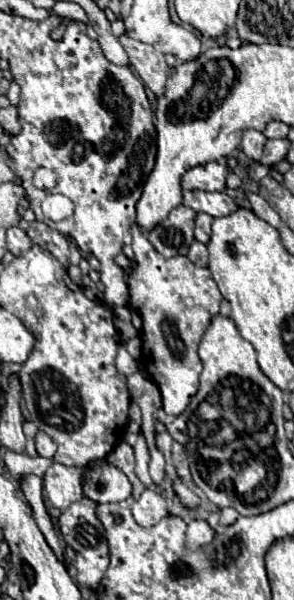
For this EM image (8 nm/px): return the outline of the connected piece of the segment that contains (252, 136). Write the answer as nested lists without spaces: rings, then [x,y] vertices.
[[[246,129],[242,133],[242,151],[246,153],[248,159],[252,161],[260,161],[262,157],[262,151],[264,151],[264,143],[266,143],[266,137],[262,131],[256,131],[256,129]]]

